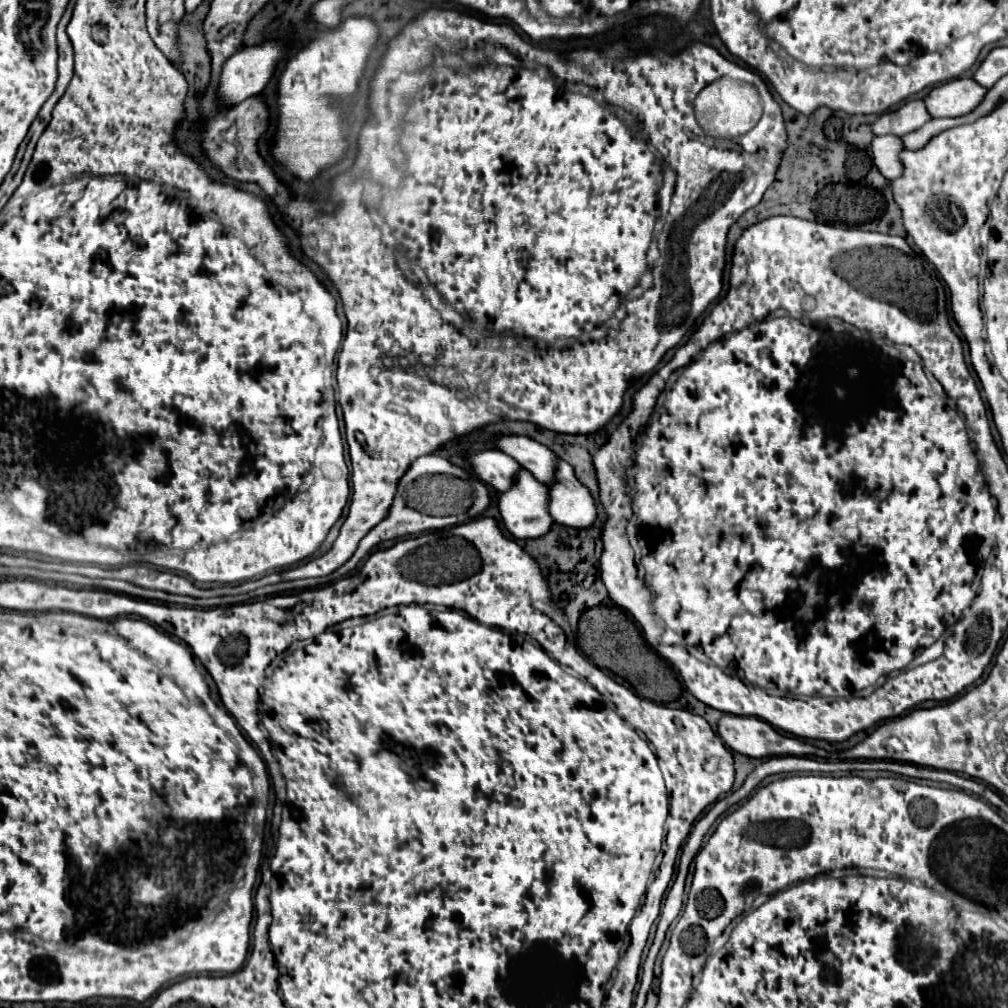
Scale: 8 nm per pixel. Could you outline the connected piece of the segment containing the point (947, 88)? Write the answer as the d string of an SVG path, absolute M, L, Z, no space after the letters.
M957 78L933 88L925 96L925 106L933 118L957 118L977 108L983 98L983 86L971 78Z

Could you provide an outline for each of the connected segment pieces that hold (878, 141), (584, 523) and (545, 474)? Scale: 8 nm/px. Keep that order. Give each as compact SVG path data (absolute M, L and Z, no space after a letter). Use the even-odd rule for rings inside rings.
M877 136L871 142L871 150L873 150L873 162L877 162L879 172L887 180L895 180L897 176L901 176L901 172L903 172L903 166L899 160L899 152L903 150L901 138Z
M557 460L555 482L549 488L549 514L555 522L571 528L589 528L595 522L597 508L589 490L575 478L565 460Z
M517 434L497 438L495 446L515 458L521 468L529 470L539 482L549 484L549 480L553 480L553 460L557 460L557 456L547 446L531 440L529 436Z

